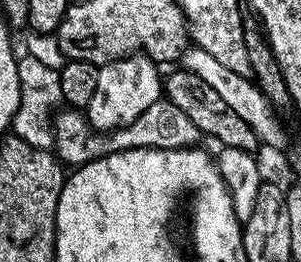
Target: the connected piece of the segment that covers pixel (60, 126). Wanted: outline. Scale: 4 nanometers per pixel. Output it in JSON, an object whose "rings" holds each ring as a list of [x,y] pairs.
{"rings":[[[165,99],[152,103],[152,107],[148,107],[144,115],[132,119],[132,123],[109,131],[99,131],[91,127],[85,112],[69,107],[62,110],[63,113],[58,111],[53,114],[52,149],[59,162],[66,167],[86,165],[110,153],[123,153],[133,149],[188,149],[197,146],[200,140],[196,123],[192,123],[192,119],[188,119],[188,115],[180,111],[180,107]]]}

